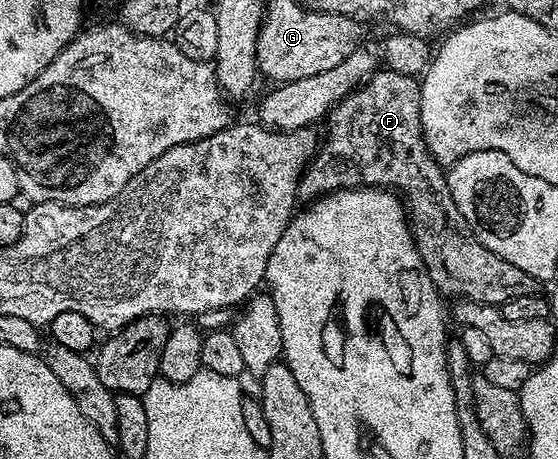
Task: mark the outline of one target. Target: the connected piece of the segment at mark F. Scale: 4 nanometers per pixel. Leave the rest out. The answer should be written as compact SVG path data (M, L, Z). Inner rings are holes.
M382 69L367 80L364 86L357 87L351 95L347 95L341 103L337 103L330 112L332 136L325 143L323 140L322 146L311 156L308 166L304 168L298 184L299 194L303 198L305 195L305 200L312 201L321 195L328 195L331 191L341 189L361 187L398 189L399 194L406 200L412 240L416 242L416 248L426 265L430 281L441 296L456 295L452 297L499 305L514 297L530 297L537 294L542 287L541 280L530 277L530 273L518 269L518 265L510 265L510 261L486 249L486 245L482 245L466 230L462 213L458 213L454 205L448 180L428 152L428 148L424 146L424 134L420 128L420 85L419 78Z

